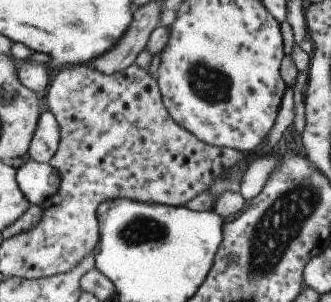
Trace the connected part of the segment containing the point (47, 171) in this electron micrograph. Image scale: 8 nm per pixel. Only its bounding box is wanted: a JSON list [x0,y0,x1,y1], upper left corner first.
[16,159,61,206]

